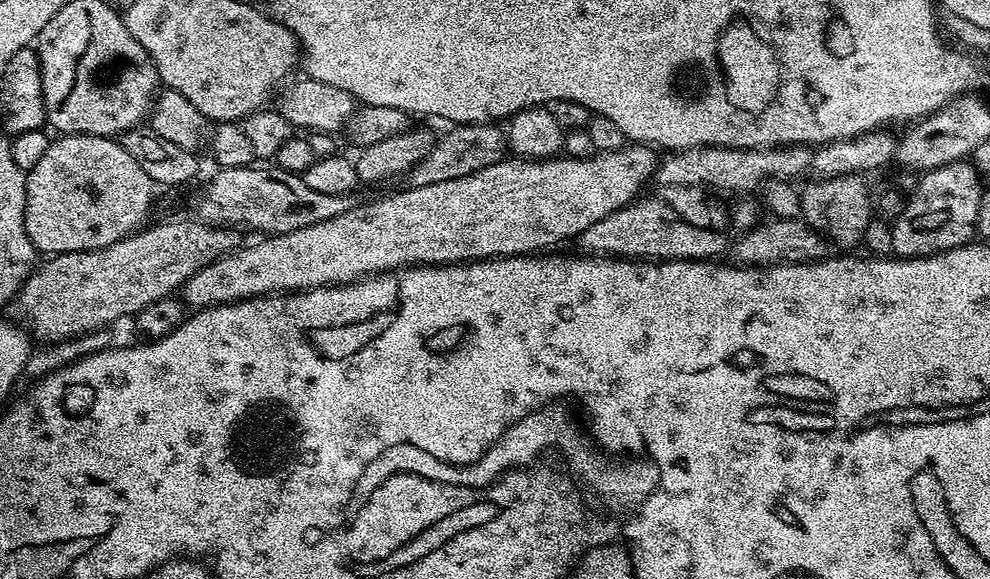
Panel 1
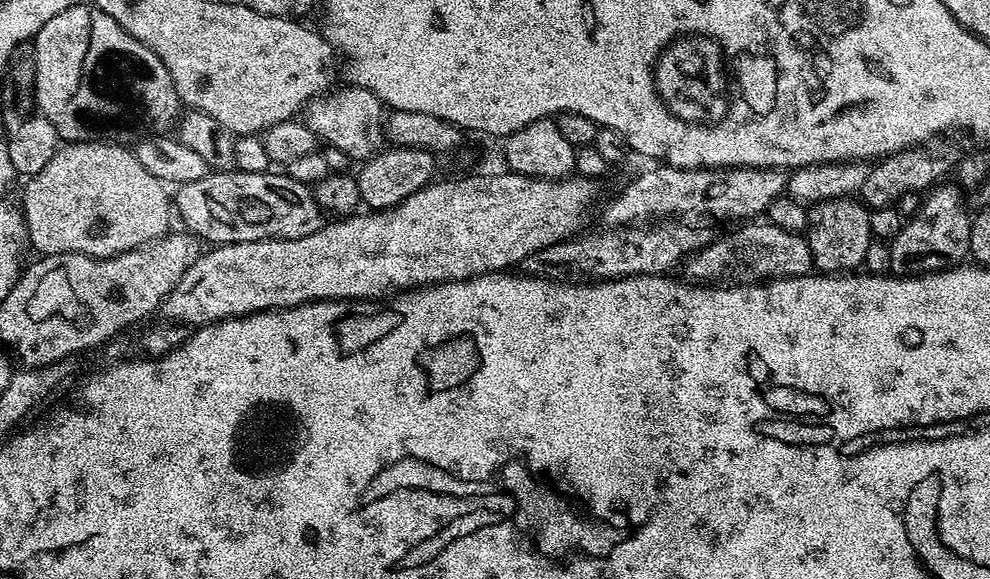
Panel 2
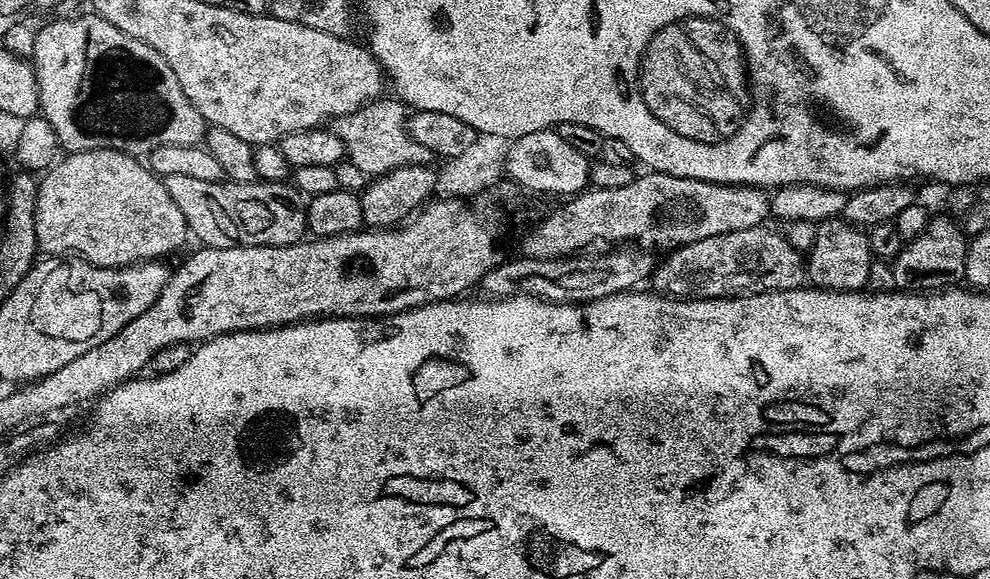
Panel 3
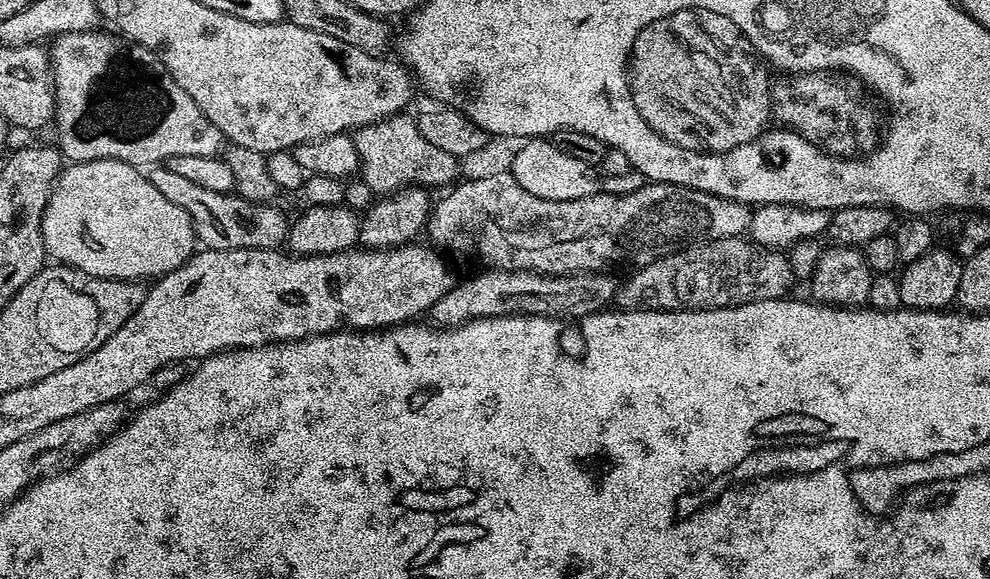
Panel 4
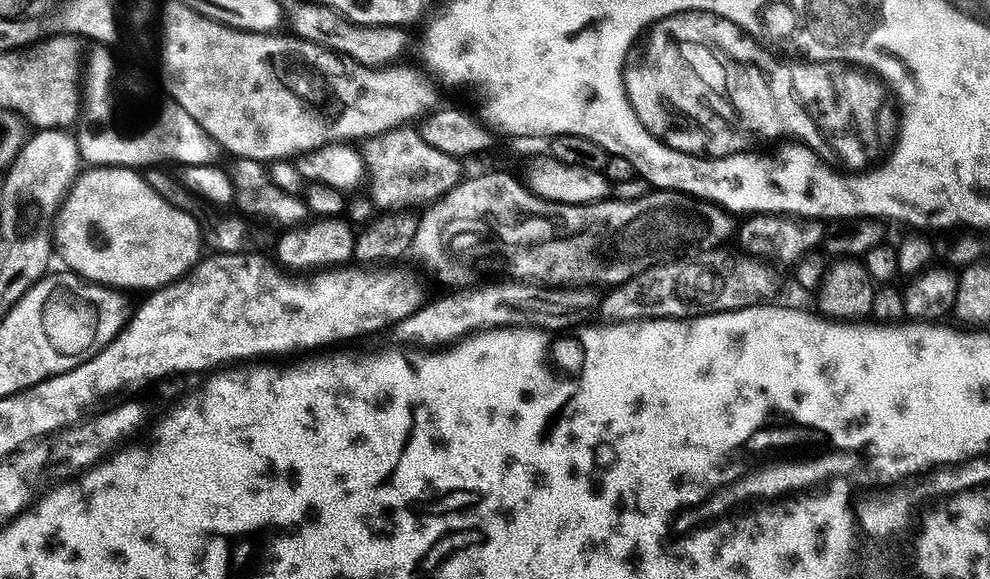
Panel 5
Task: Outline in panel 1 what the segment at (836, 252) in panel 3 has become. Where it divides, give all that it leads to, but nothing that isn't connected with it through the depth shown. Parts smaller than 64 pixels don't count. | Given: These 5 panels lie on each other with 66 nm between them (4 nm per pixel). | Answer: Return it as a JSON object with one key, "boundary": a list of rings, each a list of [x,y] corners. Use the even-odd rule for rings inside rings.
{"boundary":[[[863,175],[826,176],[813,179],[813,184],[801,187],[801,212],[805,224],[819,232],[825,241],[837,244],[837,249],[852,250],[861,243],[864,231],[874,219],[874,196],[868,193],[868,184]]]}

